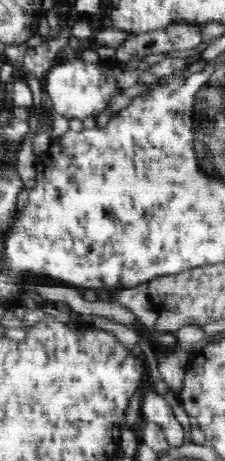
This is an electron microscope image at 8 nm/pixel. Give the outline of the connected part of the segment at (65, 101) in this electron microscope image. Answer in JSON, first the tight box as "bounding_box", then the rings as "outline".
{"bounding_box":[42,60,118,121],"outline":[[[69,60],[52,67],[46,73],[46,82],[42,89],[50,97],[53,109],[58,115],[68,119],[82,121],[86,116],[94,116],[98,112],[102,112],[104,108],[108,108],[112,96],[118,92],[116,90],[116,80],[114,75],[106,76],[104,70],[100,70],[98,64],[84,64],[82,60]]]}

